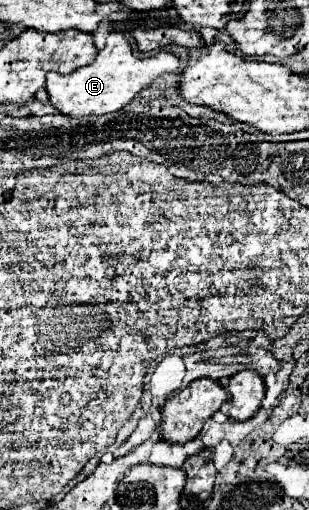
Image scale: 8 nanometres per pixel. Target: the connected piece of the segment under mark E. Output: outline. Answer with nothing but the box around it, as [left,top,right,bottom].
[47,30,181,118]

